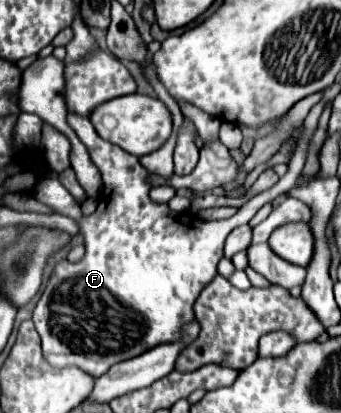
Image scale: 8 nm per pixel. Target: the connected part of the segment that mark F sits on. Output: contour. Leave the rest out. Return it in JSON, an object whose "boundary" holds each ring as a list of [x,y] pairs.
{"boundary":[[[318,102],[306,116],[306,132],[296,148],[296,154],[292,156],[292,160],[288,164],[286,176],[282,176],[278,180],[278,184],[272,186],[270,190],[248,200],[242,208],[238,208],[238,212],[232,218],[218,220],[218,222],[200,220],[192,212],[176,214],[168,208],[168,204],[158,204],[158,202],[150,200],[150,196],[148,196],[148,192],[152,190],[152,184],[148,182],[150,172],[140,164],[140,160],[134,154],[128,154],[126,150],[122,150],[120,146],[102,140],[88,118],[70,114],[68,124],[74,128],[78,138],[86,144],[92,162],[98,166],[98,170],[102,174],[104,186],[98,196],[98,208],[92,216],[82,216],[81,207],[61,184],[56,173],[50,173],[42,178],[33,192],[35,199],[50,206],[52,210],[74,218],[80,228],[80,234],[84,236],[84,244],[86,244],[86,254],[80,262],[68,262],[68,260],[56,262],[52,276],[48,278],[46,288],[34,308],[32,320],[42,338],[42,350],[44,350],[46,362],[50,362],[50,366],[54,366],[54,368],[78,366],[80,370],[98,378],[98,376],[106,374],[106,370],[110,370],[110,366],[114,366],[118,362],[130,360],[130,358],[146,352],[152,346],[158,346],[164,342],[174,342],[180,336],[182,322],[186,324],[194,318],[192,306],[194,306],[198,294],[218,274],[216,264],[224,256],[222,248],[224,248],[226,236],[238,224],[248,224],[250,218],[258,212],[258,208],[262,208],[262,204],[272,202],[278,194],[288,192],[294,186],[294,182],[298,180],[298,176],[304,168],[304,160],[306,160],[306,144],[318,126],[322,108],[324,108],[324,104]]]}

